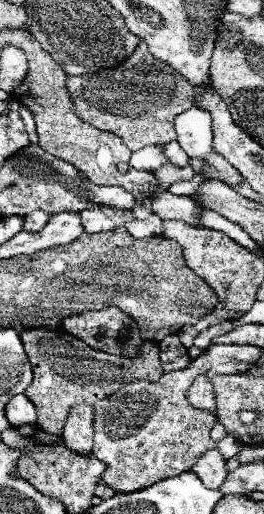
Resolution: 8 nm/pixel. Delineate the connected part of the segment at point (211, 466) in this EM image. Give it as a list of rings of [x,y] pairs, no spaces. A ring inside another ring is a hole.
[[[209,449],[205,451],[191,471],[203,481],[205,487],[209,489],[219,489],[221,483],[225,481],[229,469],[227,469],[227,461],[225,457],[219,453],[219,449]]]

